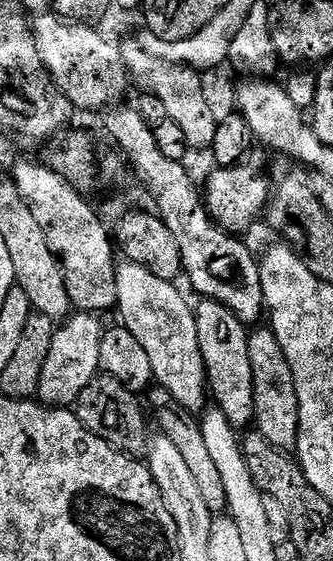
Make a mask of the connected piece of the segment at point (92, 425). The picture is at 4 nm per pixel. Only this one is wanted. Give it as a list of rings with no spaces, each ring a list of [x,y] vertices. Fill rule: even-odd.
[[[98,373],[97,377],[79,392],[79,400],[75,404],[77,419],[89,429],[95,436],[99,436],[107,444],[111,444],[122,454],[128,454],[131,458],[140,459],[148,455],[151,433],[147,420],[146,411],[143,409],[143,402],[138,395],[132,394],[119,380],[111,376]],[[141,406],[142,410],[141,411]]]

